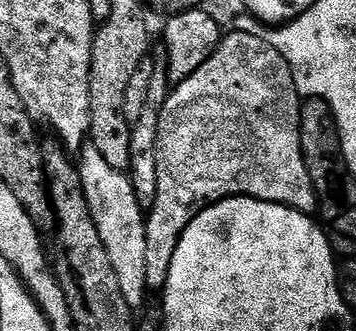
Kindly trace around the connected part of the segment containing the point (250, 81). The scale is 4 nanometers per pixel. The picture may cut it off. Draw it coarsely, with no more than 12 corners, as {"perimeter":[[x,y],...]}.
{"perimeter":[[231,30],[167,94],[151,292],[184,229],[247,195],[317,212],[303,100]]}

